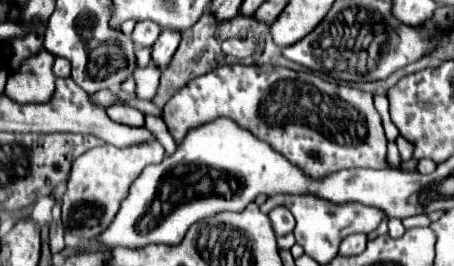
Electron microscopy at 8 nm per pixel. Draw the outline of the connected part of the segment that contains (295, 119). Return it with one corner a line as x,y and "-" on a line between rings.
224,65
214,71
192,79
184,85
164,107
164,121
170,127
176,143
186,137
190,127
198,123
208,123
216,115
226,115
242,127
250,127
266,143
274,145
274,151
282,151
290,163
298,163
308,175
328,175
330,171
348,169
348,167
388,167
386,165
386,135
382,129
382,119
372,103
372,93
348,85
334,85
322,81
320,77
306,71
292,71
286,67
274,65

